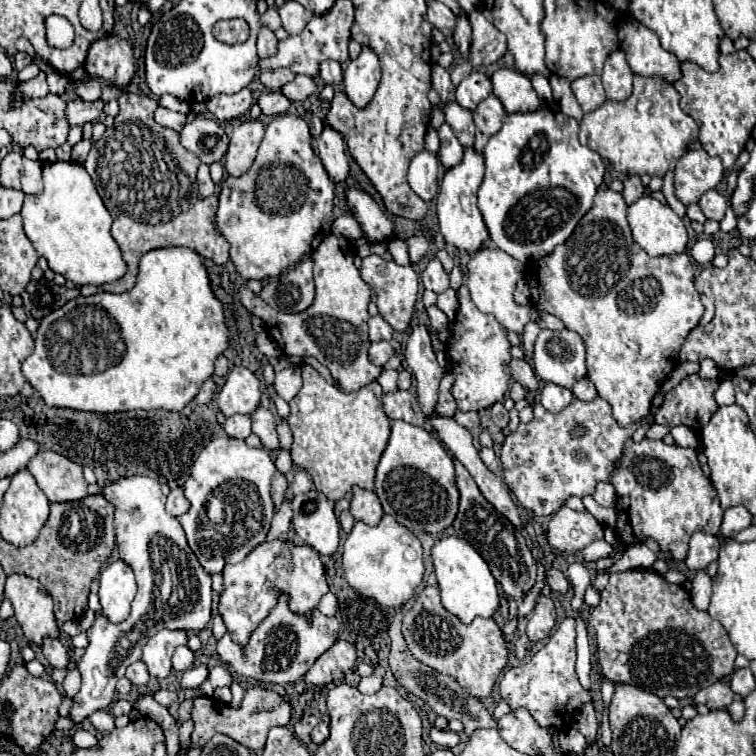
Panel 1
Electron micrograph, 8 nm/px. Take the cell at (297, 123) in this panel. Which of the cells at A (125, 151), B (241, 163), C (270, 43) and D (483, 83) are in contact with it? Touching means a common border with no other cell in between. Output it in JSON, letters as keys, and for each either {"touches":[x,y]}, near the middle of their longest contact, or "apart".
{"A":{"touches":[219,230]},"B":{"touches":[254,159]},"C":"apart","D":"apart"}

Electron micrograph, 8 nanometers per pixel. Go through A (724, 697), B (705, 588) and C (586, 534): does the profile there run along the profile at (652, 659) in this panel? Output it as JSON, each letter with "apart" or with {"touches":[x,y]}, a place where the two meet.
{"A":{"touches":[707,686]},"B":{"touches":[694,605]},"C":"apart"}

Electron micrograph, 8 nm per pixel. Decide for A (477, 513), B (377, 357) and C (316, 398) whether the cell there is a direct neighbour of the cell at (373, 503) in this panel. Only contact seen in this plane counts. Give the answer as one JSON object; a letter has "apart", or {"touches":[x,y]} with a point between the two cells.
{"A":"apart","B":"apart","C":{"touches":[361,487]}}

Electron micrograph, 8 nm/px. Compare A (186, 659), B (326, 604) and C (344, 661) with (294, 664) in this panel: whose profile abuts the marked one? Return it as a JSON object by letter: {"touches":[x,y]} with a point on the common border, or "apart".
{"A":"apart","B":{"touches":[323,613]},"C":{"touches":[318,657]}}

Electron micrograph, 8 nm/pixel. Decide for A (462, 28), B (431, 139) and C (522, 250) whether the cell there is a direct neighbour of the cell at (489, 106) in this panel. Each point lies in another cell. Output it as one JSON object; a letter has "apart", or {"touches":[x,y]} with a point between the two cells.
{"A":"apart","B":"apart","C":{"touches":[494,133]}}

